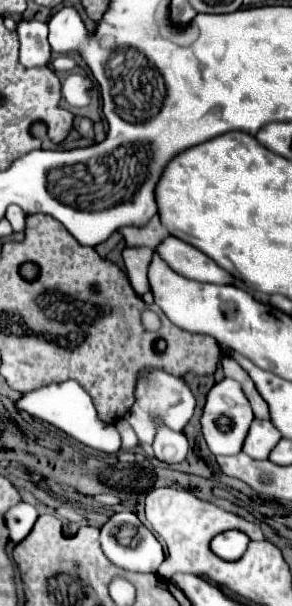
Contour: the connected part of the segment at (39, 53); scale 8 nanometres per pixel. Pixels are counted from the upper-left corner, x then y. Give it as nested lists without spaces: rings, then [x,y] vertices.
[[[19,20],[17,34],[21,40],[21,64],[25,68],[45,66],[51,58],[47,42],[47,24],[39,20]]]

